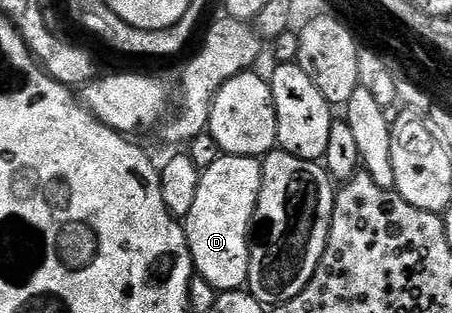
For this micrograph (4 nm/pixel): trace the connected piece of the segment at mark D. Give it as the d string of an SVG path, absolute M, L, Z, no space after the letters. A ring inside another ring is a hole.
M226 155L201 173L199 189L191 213L183 221L193 269L218 293L242 290L249 282L249 244L253 214L261 192L260 158L251 155Z

